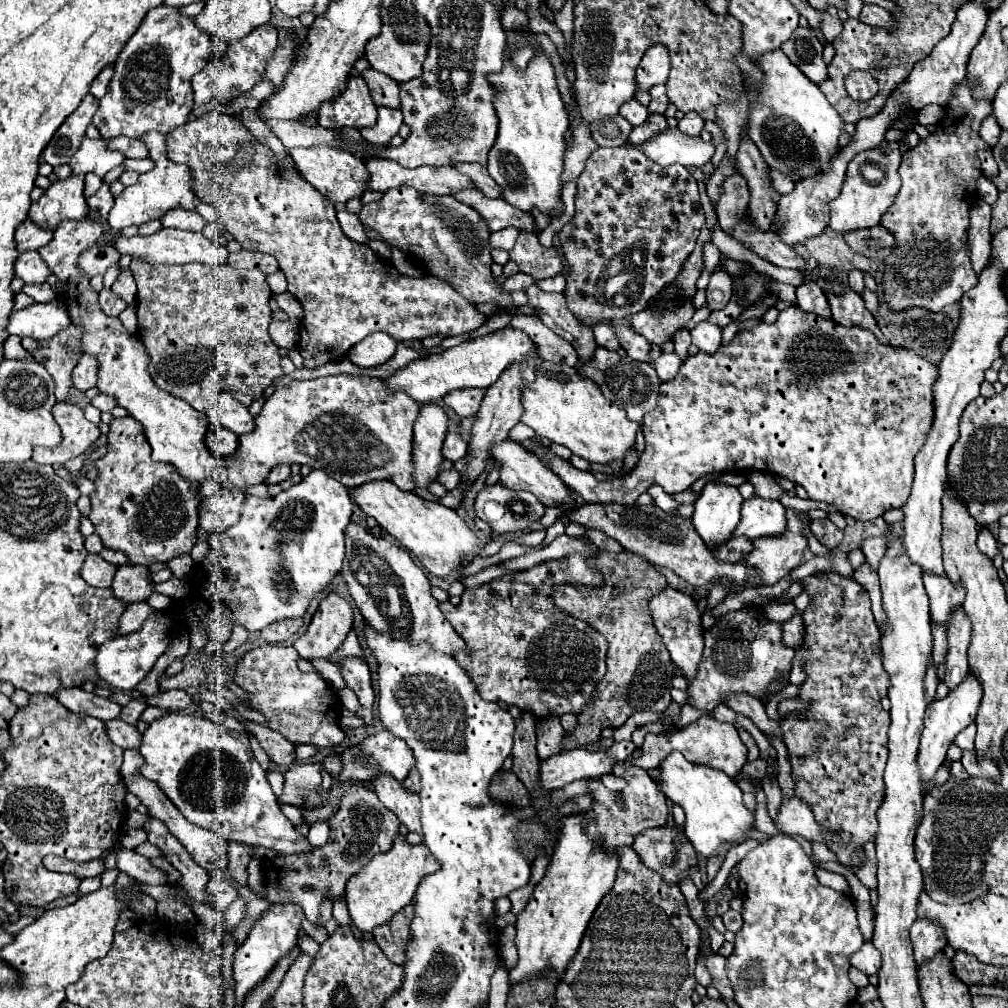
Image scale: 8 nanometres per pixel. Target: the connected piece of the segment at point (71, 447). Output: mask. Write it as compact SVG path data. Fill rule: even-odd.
M57 403L53 407L53 417L61 427L63 441L55 449L45 449L45 447L35 447L33 451L33 461L41 465L55 465L55 463L67 463L81 453L85 453L99 437L101 431L97 425L89 423L83 417L83 411L73 405L73 403Z

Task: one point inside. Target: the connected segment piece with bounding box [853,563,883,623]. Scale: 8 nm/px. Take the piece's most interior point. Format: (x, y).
(865, 575)

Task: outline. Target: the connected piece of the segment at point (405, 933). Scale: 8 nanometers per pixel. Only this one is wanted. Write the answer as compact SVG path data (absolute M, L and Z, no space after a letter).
M409 903L391 923L375 927L373 937L389 961L403 965L407 961L407 943L411 941L411 921L415 917L415 903Z

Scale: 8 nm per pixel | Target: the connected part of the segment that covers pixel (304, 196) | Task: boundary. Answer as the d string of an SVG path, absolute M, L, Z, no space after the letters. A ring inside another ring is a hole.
M207 113L203 117L197 117L195 121L185 123L183 127L177 127L175 131L171 131L171 135L167 135L167 157L175 163L187 163L191 167L195 179L195 195L201 201L209 201L215 205L219 221L243 245L243 249L269 253L275 255L275 259L279 261L279 269L285 273L289 283L289 293L299 299L305 311L299 341L299 353L303 355L305 367L313 369L325 365L327 361L339 361L355 343L363 341L375 331L389 333L395 341L421 341L433 335L465 335L485 323L487 317L479 313L475 305L469 303L463 295L459 295L449 283L433 275L401 275L389 261L383 261L367 245L349 239L335 219L333 203L327 197L319 195L315 187L311 187L293 171L295 165L291 163L291 157L287 157L285 163L275 161L271 149L265 143L255 147L255 159L251 161L251 167L245 167L235 179L219 175L217 183L213 183L215 167L235 157L235 151L243 143L247 143L247 139L251 139L251 133L239 121L239 117Z

